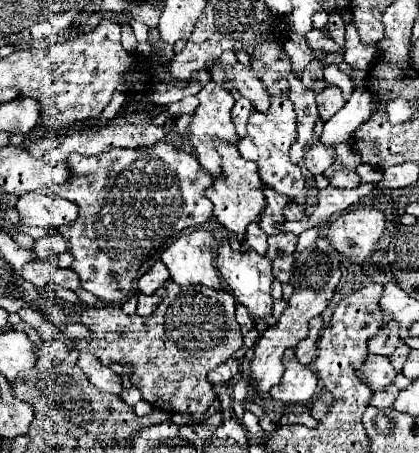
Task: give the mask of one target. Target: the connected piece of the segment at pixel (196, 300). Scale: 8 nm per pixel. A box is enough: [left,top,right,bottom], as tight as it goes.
[77,280,243,420]

